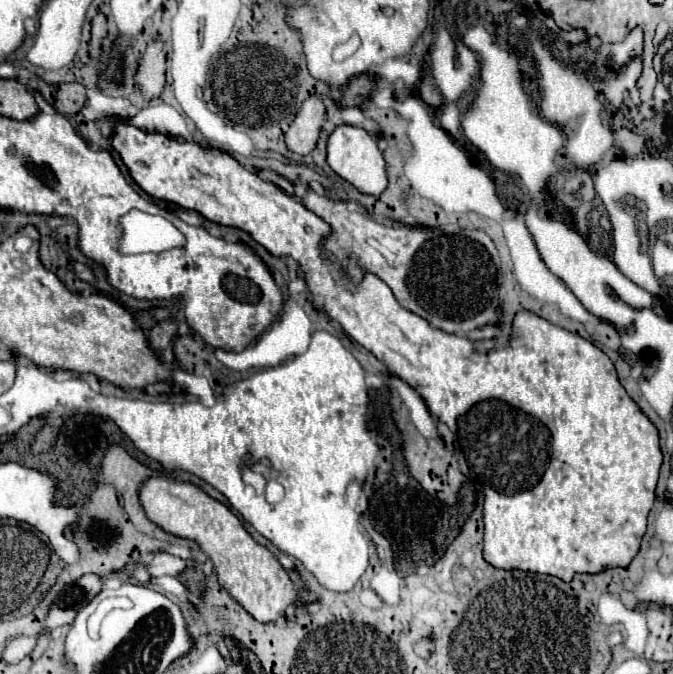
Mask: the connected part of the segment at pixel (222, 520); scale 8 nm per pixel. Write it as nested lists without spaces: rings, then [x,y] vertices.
[[[159,475],[143,481],[139,499],[147,517],[157,527],[171,535],[191,539],[199,545],[199,549],[211,559],[219,585],[227,589],[257,621],[275,621],[277,617],[285,615],[285,609],[289,605],[297,603],[293,583],[281,563],[273,557],[273,553],[251,539],[251,535],[231,513],[231,509],[209,497],[201,487]]]

